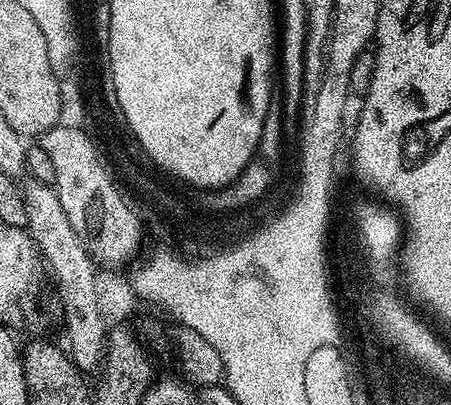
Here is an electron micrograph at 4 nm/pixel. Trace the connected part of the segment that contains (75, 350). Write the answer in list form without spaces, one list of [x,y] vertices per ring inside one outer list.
[[[35,180],[23,187],[23,198],[26,208],[27,231],[35,235],[37,241],[46,246],[52,243],[60,248],[60,262],[47,261],[47,269],[56,277],[56,286],[60,289],[60,302],[64,305],[64,326],[68,329],[67,353],[74,365],[82,372],[99,371],[104,365],[104,352],[108,344],[110,326],[104,323],[104,314],[100,311],[100,292],[98,285],[98,266],[88,255],[88,249],[80,241],[80,237],[70,228],[70,220],[66,220],[66,212],[62,212],[62,204],[58,200],[55,189]]]

